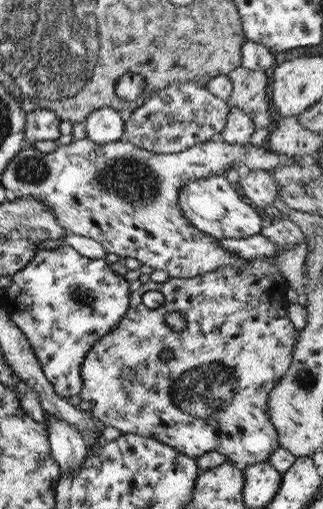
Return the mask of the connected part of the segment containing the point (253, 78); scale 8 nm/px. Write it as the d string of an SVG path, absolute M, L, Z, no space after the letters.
M239 65L226 76L232 85L231 95L227 100L229 107L245 112L255 129L265 128L271 122L265 98L265 71L252 71Z

